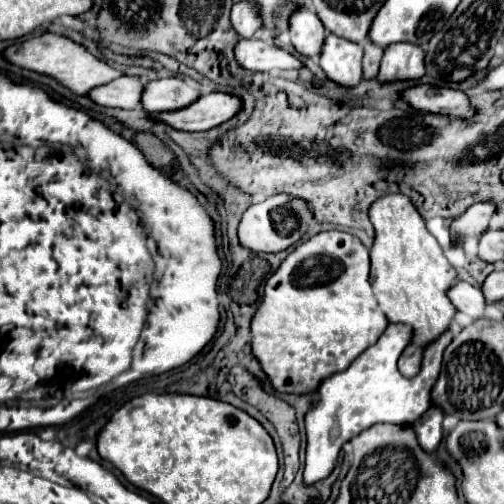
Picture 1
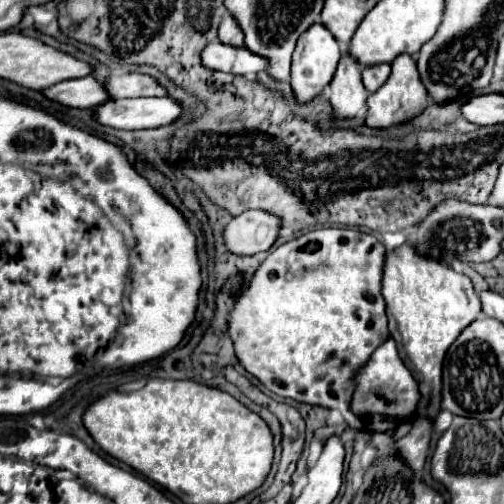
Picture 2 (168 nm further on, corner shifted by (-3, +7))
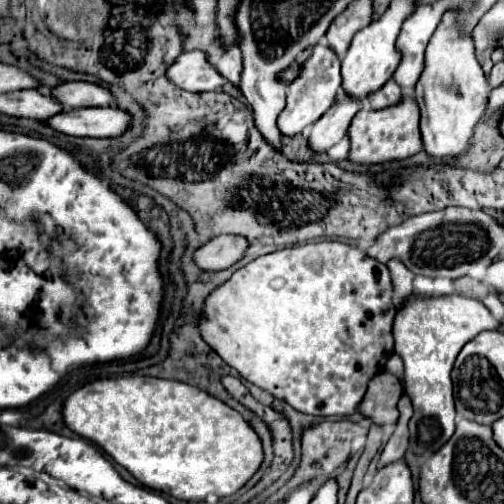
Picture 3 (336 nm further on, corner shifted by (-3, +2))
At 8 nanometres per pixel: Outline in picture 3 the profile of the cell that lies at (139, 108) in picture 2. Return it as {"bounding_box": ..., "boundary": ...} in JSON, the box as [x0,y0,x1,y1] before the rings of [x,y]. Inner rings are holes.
{"bounding_box":[44,108,130,138],"boundary":[[[76,108],[76,110],[62,110],[44,124],[56,132],[80,138],[110,138],[120,136],[128,124],[130,114],[120,108]]]}

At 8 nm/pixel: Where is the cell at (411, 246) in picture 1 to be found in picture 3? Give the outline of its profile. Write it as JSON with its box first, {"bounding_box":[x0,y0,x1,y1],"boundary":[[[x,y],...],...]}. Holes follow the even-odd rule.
{"bounding_box":[394,294,500,456],"boundary":[[[446,294],[446,296],[418,296],[408,300],[396,314],[394,320],[394,352],[404,362],[406,394],[412,400],[414,416],[410,418],[410,442],[408,452],[416,456],[428,456],[438,452],[454,434],[454,390],[452,390],[452,366],[458,350],[470,338],[476,338],[484,330],[500,330],[500,320],[478,300]]]}

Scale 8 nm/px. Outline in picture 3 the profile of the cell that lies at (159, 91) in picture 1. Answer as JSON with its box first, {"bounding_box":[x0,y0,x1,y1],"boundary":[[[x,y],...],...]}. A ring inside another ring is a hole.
{"bounding_box":[50,82,112,108],"boundary":[[[64,82],[50,88],[50,96],[64,108],[108,106],[112,102],[112,94],[108,88],[90,82]]]}

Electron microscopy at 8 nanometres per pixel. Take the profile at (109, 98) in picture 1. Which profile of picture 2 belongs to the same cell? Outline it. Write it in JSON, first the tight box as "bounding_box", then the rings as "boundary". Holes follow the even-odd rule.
{"bounding_box":[42,75,112,109],"boundary":[[[92,75],[82,79],[62,81],[58,85],[52,85],[50,89],[44,89],[42,93],[68,107],[82,107],[82,109],[94,109],[104,101],[112,99],[106,97],[106,89],[102,89],[102,79]]]}

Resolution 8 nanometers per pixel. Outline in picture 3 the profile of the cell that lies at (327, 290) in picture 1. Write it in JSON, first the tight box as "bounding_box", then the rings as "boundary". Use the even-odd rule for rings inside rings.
{"bounding_box":[198,242,396,416],"boundary":[[[308,242],[308,244],[298,244],[292,248],[276,250],[266,256],[258,256],[256,260],[248,262],[246,266],[238,268],[230,280],[226,280],[222,286],[210,292],[202,306],[202,314],[198,320],[198,328],[202,338],[208,342],[208,346],[232,368],[240,372],[240,376],[262,390],[270,392],[272,396],[288,402],[292,408],[304,412],[304,414],[316,414],[316,416],[350,416],[354,414],[356,406],[362,402],[366,394],[368,382],[384,370],[386,360],[394,354],[394,338],[392,338],[392,322],[396,316],[396,308],[392,304],[392,282],[390,282],[390,272],[386,264],[380,264],[360,252],[354,246],[342,244],[342,242]]]}

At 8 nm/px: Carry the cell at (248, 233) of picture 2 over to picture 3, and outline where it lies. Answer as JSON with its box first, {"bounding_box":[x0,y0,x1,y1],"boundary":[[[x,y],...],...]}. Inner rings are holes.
{"bounding_box":[192,234,248,272],"boundary":[[[222,234],[222,236],[208,240],[204,246],[200,246],[194,252],[192,260],[200,270],[218,272],[218,270],[230,268],[234,262],[238,262],[246,250],[248,250],[246,238]]]}

